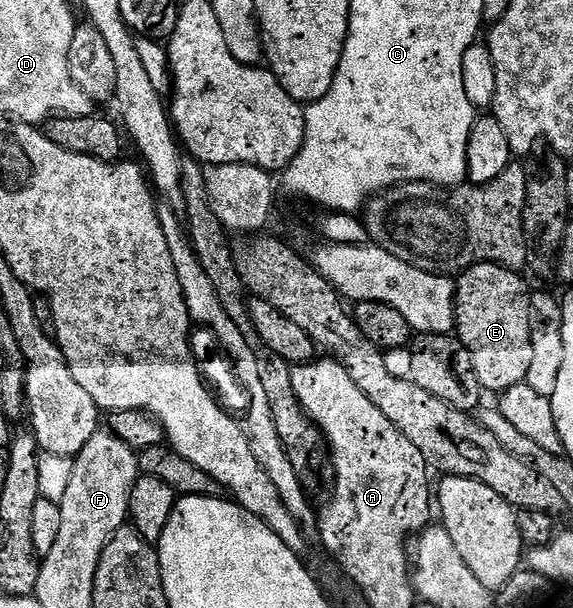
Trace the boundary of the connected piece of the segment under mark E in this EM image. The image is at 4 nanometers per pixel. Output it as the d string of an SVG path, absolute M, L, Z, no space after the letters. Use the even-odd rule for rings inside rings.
M475 264L470 266L462 273L459 273L458 279L455 281L456 286L456 323L454 332L458 339L466 346L466 350L470 350L470 362L474 362L474 374L478 374L478 382L481 389L485 393L493 392L499 394L510 390L510 386L518 386L527 381L530 374L530 362L534 359L534 342L530 342L530 298L532 292L526 281L520 277L519 271L511 268L504 268L500 264Z

